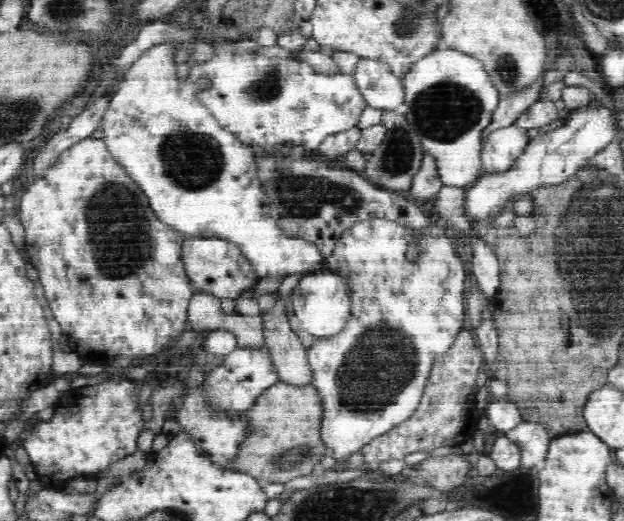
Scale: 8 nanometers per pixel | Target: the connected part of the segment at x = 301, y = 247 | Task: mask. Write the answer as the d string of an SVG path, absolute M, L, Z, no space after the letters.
M168 41L168 43L156 45L156 47L150 47L148 51L145 51L138 57L115 86L114 94L109 101L109 106L105 109L104 121L102 121L101 125L101 131L104 133L103 140L107 145L110 155L125 169L125 172L135 181L137 187L140 187L141 191L144 191L144 195L148 198L150 207L160 221L169 225L174 231L186 233L187 237L217 237L228 240L228 242L234 242L234 244L238 245L238 248L244 252L244 256L248 258L250 266L254 268L258 279L266 279L267 277L282 277L285 279L285 277L289 275L302 274L313 270L318 263L324 260L323 254L320 253L320 249L318 249L316 244L304 241L301 237L294 238L284 235L282 230L278 227L277 221L270 216L270 201L268 196L264 193L262 186L260 186L258 175L256 175L256 149L240 141L232 132L222 128L208 111L208 108L205 108L204 105L197 100L196 90L193 84L184 83L184 80L182 80L182 78L180 79L176 62L174 62L174 56L179 50L179 46L180 45L174 41Z

